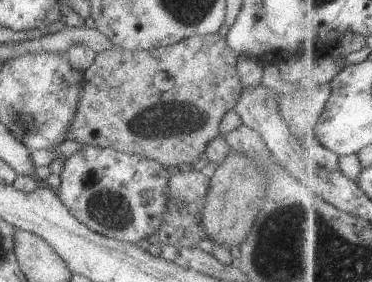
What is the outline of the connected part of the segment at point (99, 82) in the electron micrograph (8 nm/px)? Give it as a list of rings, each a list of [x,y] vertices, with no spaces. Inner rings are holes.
[[[218,32],[192,36],[177,44],[153,50],[128,51],[114,46],[96,54],[94,63],[83,71],[83,88],[65,139],[82,145],[112,148],[116,151],[140,154],[156,160],[169,169],[178,164],[194,164],[204,157],[208,143],[221,135],[221,119],[235,109],[243,85],[236,65],[238,56],[230,49],[227,39]]]

